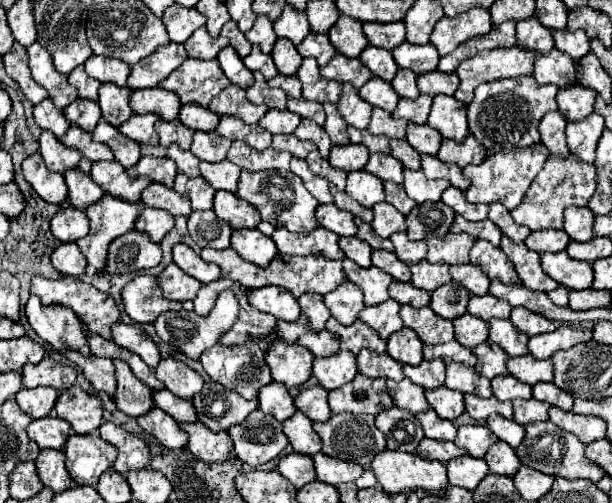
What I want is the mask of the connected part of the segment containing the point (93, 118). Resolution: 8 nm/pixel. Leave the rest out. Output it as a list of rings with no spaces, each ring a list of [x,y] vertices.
[[[74,100],[66,110],[64,110],[64,116],[68,118],[68,122],[74,122],[78,124],[82,130],[86,132],[92,132],[100,120],[100,112],[98,112],[98,104],[92,102],[92,100]]]

